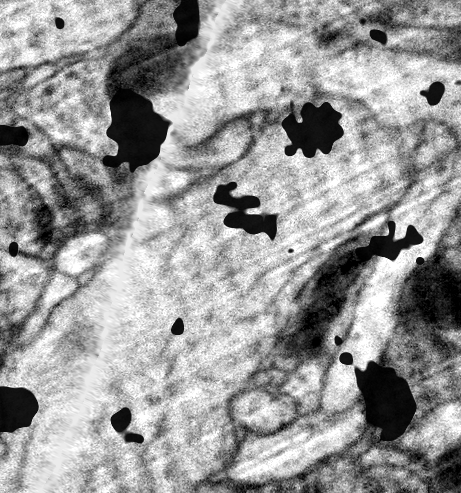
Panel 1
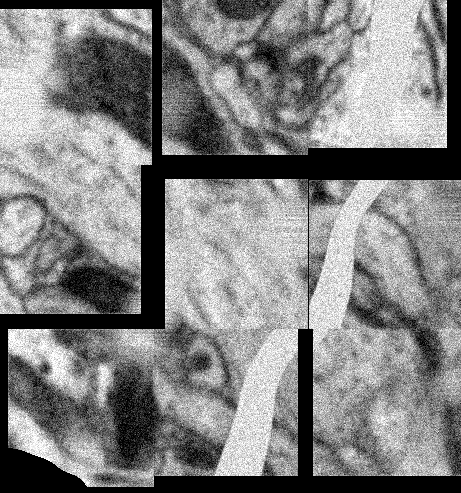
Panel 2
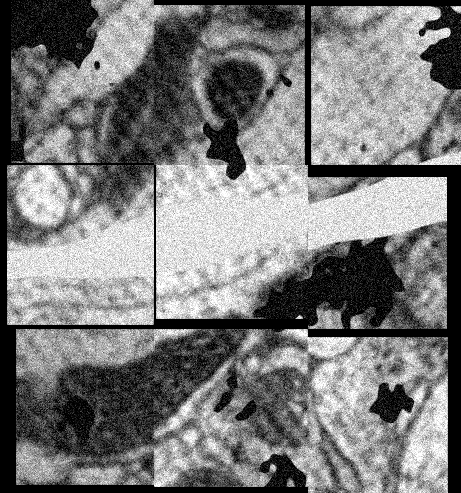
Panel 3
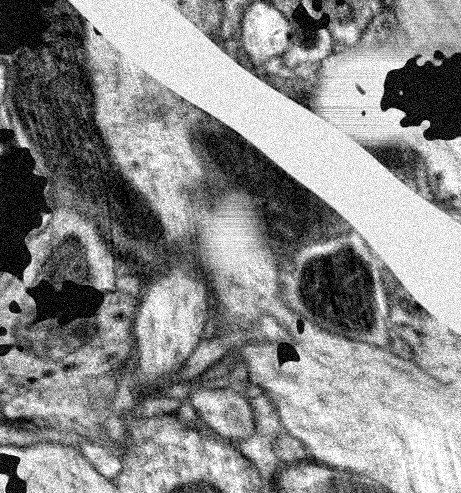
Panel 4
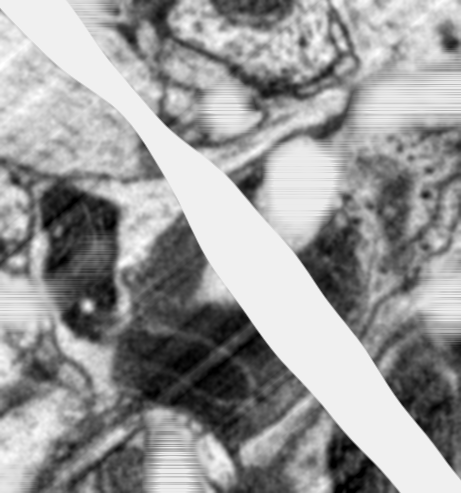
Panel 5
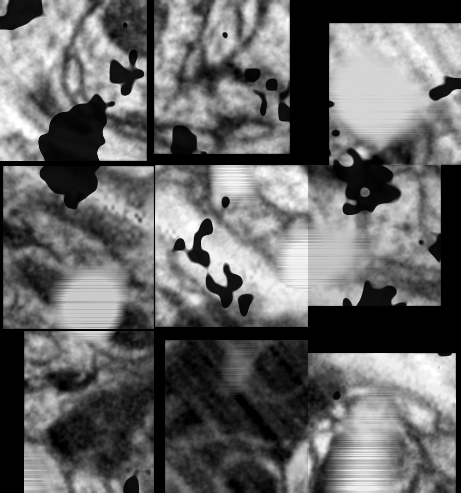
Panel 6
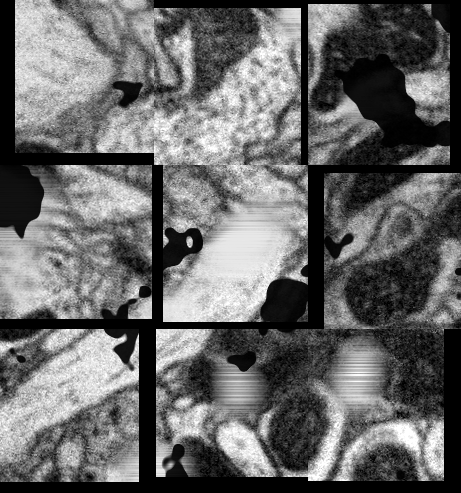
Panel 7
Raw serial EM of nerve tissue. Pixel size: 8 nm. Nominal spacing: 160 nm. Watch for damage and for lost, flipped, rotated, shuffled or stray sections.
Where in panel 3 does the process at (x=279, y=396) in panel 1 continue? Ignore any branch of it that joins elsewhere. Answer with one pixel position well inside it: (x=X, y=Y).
(x=40, y=197)

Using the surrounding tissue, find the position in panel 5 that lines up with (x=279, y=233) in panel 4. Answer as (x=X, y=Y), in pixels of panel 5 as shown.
(x=139, y=308)

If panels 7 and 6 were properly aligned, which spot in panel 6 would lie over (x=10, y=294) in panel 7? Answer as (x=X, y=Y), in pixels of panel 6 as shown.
(x=424, y=213)

